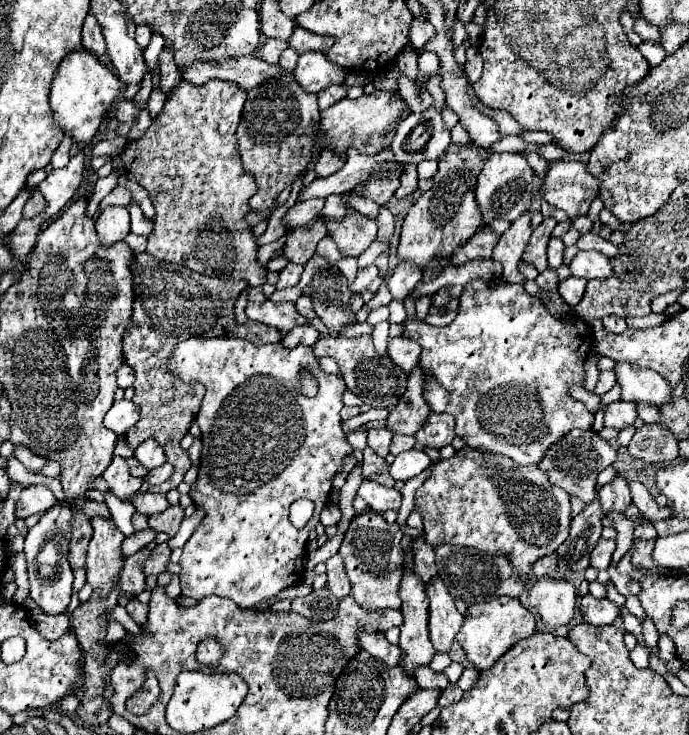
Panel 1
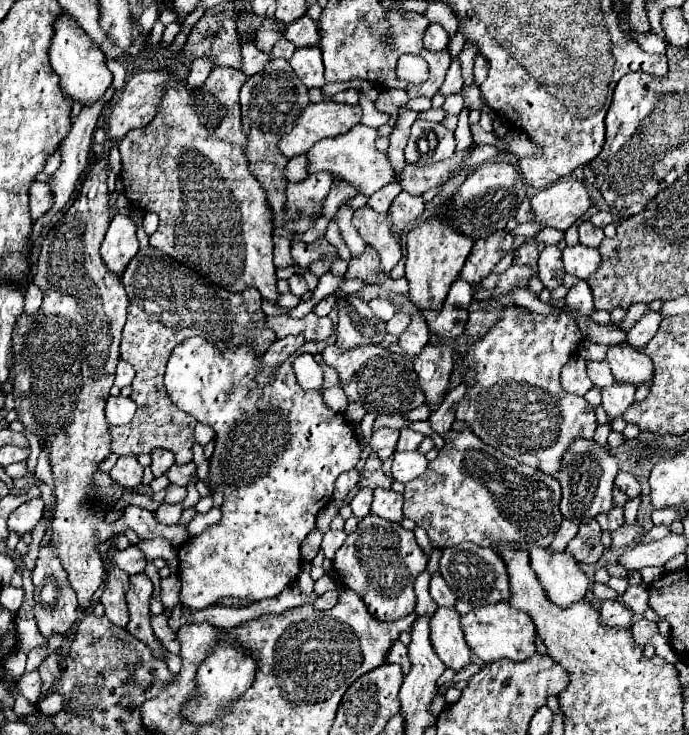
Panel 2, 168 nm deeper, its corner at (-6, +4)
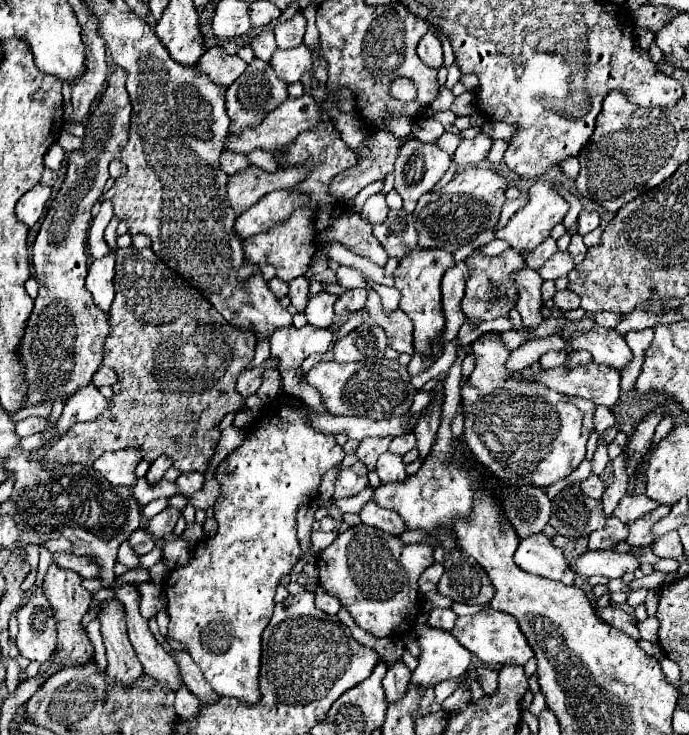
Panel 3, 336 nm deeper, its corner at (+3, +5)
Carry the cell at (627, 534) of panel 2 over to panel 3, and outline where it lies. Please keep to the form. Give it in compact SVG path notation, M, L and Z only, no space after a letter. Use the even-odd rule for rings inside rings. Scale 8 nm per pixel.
M660 505L656 511L646 513L644 517L640 517L636 523L630 523L630 535L628 535L628 545L636 545L636 547L648 547L656 541L656 537L652 535L652 527L656 521L660 521L662 517L666 517L670 513L670 505Z

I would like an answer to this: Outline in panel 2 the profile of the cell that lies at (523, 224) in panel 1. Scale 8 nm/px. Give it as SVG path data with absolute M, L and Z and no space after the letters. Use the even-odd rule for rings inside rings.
M527 238L525 244L521 244L515 254L513 254L513 264L529 264L529 266L537 266L537 258L539 258L539 250L537 250L537 242L533 238Z

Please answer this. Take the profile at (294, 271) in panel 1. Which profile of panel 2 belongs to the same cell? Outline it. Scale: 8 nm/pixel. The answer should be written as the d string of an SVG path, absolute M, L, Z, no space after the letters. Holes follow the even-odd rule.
M293 274L287 282L289 282L289 290L291 290L295 296L303 296L303 294L309 290L309 286L307 286L307 282L305 282L305 278L303 278L301 274Z

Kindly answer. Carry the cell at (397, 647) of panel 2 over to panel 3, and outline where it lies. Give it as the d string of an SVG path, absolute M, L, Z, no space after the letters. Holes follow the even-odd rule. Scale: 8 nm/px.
M402 661L394 663L394 667L388 669L386 677L382 679L388 703L390 701L400 701L400 697L404 697L408 685L410 685L410 675L412 675L412 671Z

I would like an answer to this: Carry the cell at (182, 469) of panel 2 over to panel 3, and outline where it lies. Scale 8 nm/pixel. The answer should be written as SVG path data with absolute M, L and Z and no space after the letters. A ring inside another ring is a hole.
M182 473L176 481L180 491L184 495L192 495L204 487L204 475L202 473Z

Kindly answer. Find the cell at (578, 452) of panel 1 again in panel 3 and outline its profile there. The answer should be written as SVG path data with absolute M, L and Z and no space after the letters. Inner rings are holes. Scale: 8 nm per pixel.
M576 483L560 491L552 501L550 525L558 529L560 535L578 539L602 529L606 525L606 517L602 513L602 503L584 497Z

